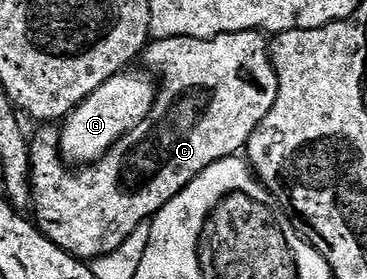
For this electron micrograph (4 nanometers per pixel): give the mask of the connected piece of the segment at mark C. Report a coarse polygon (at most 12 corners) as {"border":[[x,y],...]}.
{"border":[[161,37],[149,114],[99,161],[30,140],[35,224],[105,257],[237,156],[280,86],[269,38]]}

